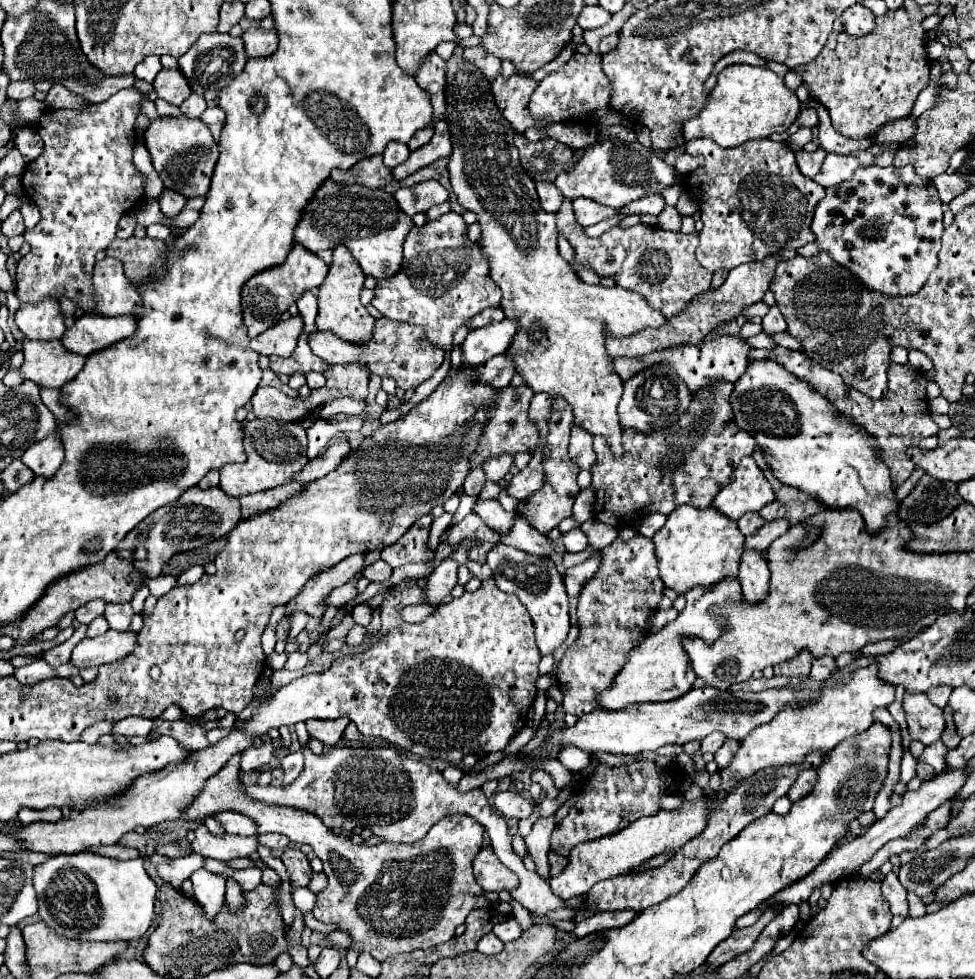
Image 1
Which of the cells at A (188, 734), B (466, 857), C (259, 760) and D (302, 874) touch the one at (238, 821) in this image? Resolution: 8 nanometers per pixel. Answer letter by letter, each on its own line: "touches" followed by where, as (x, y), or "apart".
A: apart
B: touches (241, 814)
C: apart
D: apart

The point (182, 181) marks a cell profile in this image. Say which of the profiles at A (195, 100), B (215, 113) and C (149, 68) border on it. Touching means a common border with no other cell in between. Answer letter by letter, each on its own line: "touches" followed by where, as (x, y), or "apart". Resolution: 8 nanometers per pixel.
A: touches (190, 116)
B: touches (209, 130)
C: apart

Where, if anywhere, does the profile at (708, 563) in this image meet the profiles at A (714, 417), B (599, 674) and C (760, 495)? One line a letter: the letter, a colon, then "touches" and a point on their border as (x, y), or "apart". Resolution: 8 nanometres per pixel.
A: touches (690, 505)
B: touches (656, 562)
C: touches (722, 514)

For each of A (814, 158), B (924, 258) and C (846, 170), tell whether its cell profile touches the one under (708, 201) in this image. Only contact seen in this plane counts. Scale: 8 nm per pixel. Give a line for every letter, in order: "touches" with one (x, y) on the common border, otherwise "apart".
A: touches (798, 166)
B: touches (813, 215)
C: touches (817, 183)

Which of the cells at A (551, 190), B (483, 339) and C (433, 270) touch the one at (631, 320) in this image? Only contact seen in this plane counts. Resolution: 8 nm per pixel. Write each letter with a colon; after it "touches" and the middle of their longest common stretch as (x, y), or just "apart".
A: touches (539, 200)
B: touches (516, 332)
C: touches (488, 272)

